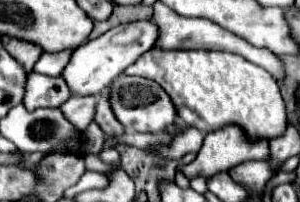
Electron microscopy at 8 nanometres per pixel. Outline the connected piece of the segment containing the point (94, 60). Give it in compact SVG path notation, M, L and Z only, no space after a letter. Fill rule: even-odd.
M130 22L116 26L106 34L102 34L100 38L88 40L82 46L78 46L70 56L70 62L62 70L62 78L66 80L72 94L94 96L100 90L104 90L114 80L114 76L120 76L130 64L134 64L140 54L148 52L154 46L156 38L158 28L152 22Z

